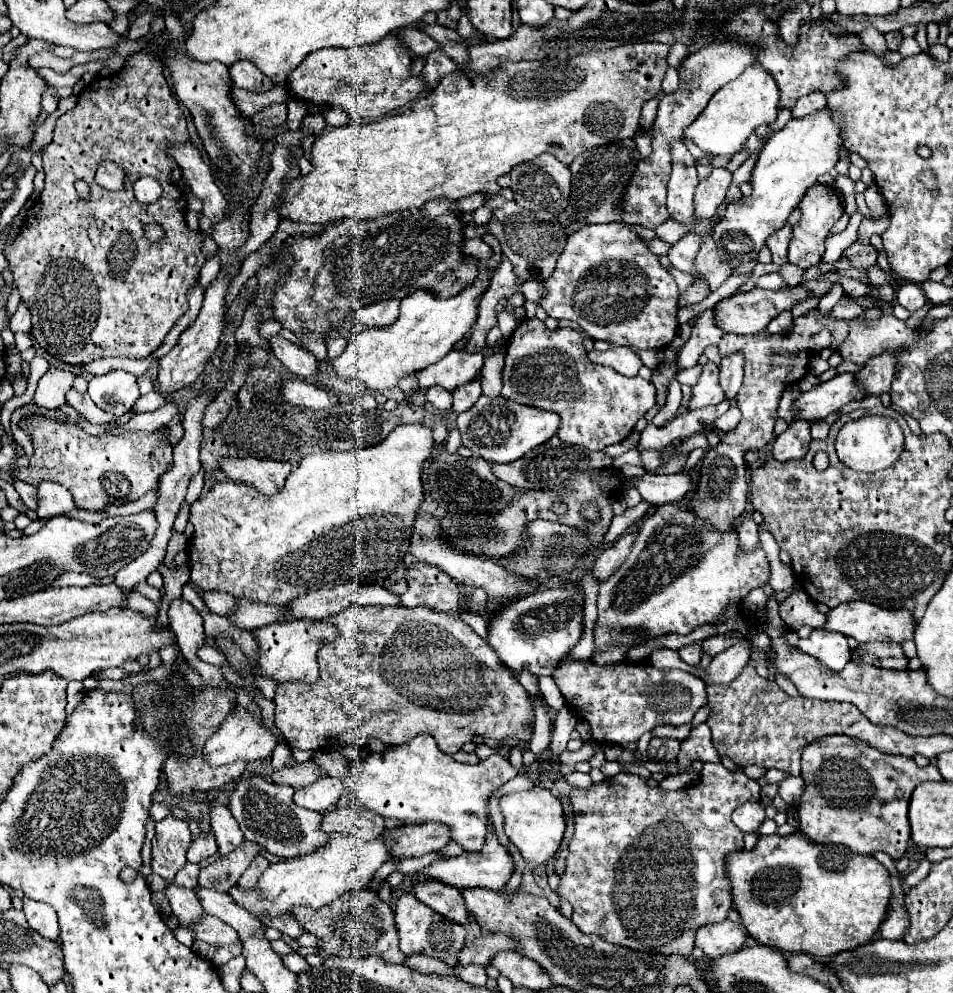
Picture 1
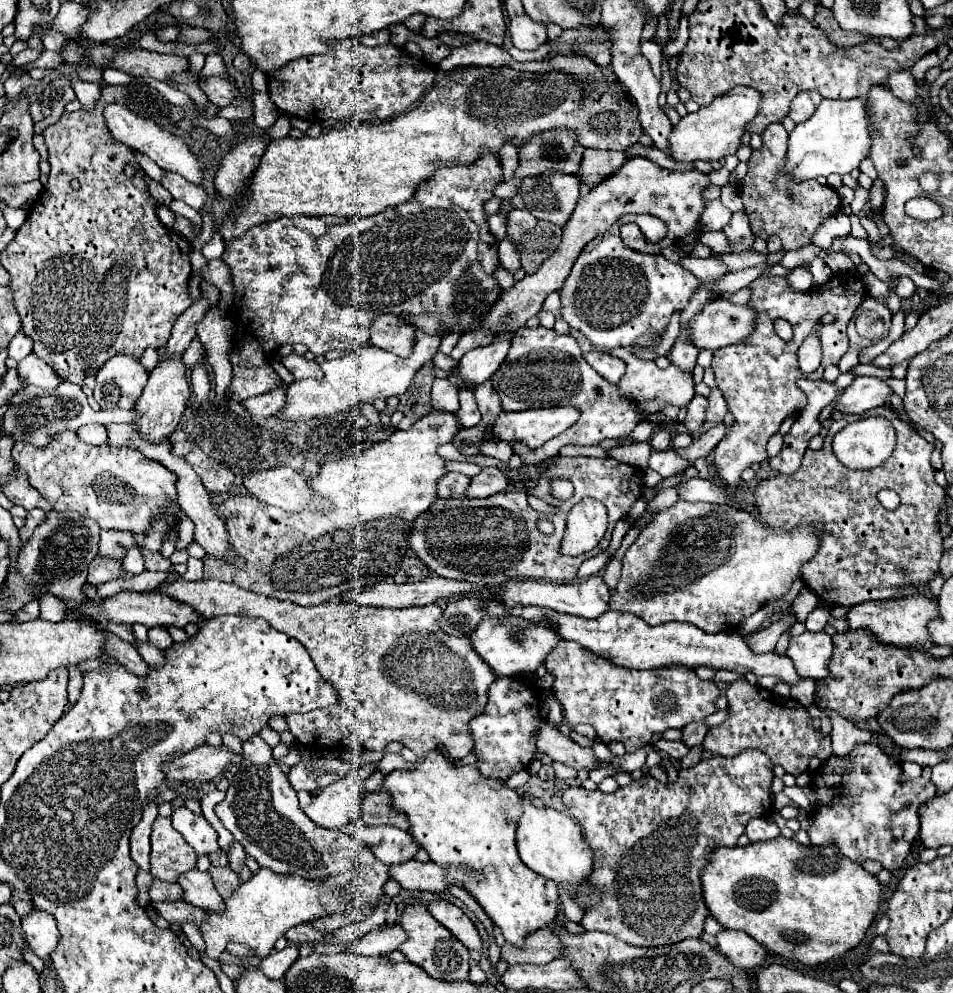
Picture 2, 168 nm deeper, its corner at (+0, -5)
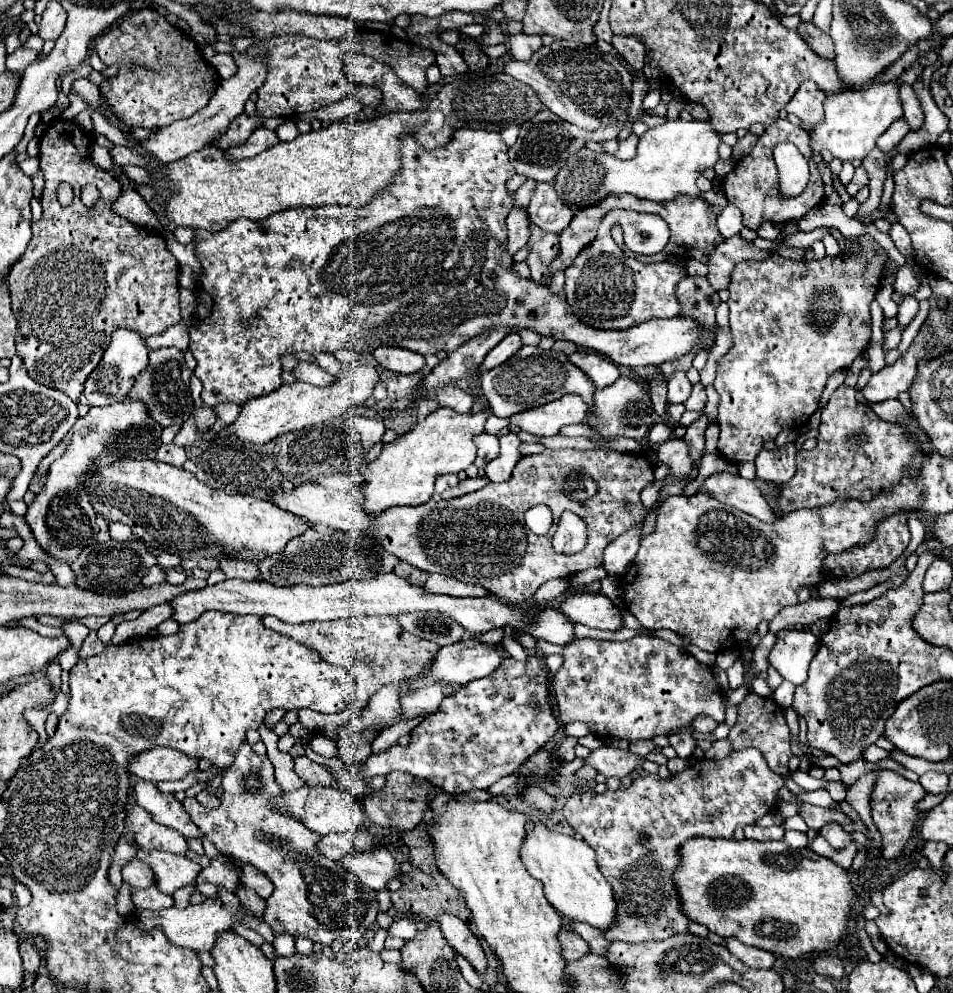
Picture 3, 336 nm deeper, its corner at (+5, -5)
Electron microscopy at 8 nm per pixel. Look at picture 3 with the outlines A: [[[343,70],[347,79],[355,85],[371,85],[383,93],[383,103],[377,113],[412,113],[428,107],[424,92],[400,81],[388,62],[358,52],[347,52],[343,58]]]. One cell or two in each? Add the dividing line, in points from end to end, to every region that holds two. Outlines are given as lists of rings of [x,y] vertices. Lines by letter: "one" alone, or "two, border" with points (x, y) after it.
A: one

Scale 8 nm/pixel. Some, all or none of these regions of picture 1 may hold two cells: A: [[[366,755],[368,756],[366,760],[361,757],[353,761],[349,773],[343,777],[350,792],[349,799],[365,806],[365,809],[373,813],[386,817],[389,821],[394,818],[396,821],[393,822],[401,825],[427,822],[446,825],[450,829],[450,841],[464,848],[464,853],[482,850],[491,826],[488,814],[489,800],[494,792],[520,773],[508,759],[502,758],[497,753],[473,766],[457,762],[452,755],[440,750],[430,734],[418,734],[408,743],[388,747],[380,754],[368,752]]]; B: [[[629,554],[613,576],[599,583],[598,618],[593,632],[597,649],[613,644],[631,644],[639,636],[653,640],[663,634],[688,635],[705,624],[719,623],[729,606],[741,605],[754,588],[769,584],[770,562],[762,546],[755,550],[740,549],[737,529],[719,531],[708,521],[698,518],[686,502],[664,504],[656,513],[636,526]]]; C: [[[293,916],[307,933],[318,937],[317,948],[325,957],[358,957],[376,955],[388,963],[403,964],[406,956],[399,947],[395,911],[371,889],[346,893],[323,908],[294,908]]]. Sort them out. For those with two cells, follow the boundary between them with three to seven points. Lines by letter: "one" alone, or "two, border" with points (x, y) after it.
A: one
B: one
C: one

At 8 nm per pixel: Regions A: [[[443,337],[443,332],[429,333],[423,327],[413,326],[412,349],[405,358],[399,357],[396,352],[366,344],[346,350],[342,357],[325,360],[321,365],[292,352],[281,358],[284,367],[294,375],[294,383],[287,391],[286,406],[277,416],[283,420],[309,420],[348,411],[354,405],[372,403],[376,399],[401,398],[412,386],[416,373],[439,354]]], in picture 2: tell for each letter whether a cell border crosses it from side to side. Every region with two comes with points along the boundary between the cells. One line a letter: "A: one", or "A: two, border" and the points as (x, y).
A: two, border (321, 365), (321, 378), (294, 380)

